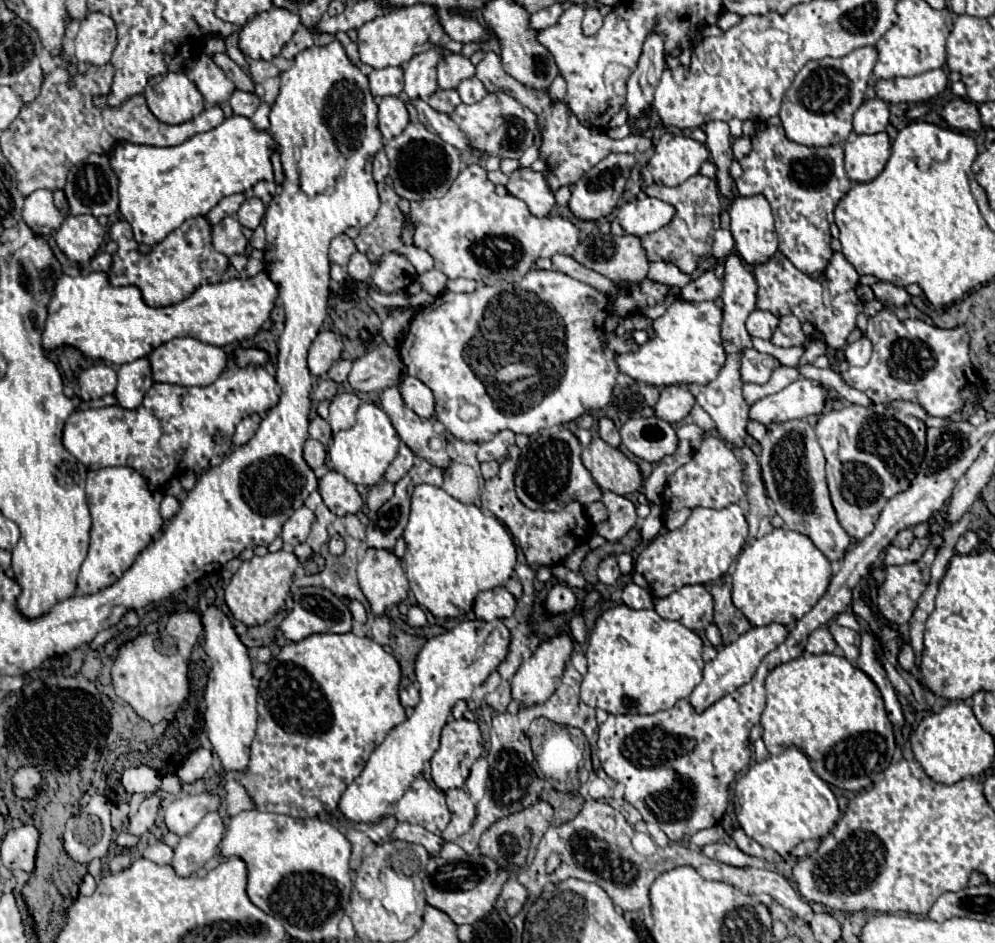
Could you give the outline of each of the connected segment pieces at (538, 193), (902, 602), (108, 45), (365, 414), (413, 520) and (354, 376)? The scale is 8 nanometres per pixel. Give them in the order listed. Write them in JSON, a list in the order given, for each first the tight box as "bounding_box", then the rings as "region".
[{"bounding_box":[506,164,556,218],"region":[[[552,164],[542,172],[534,172],[532,168],[518,168],[516,172],[512,172],[510,182],[506,184],[508,192],[524,200],[530,212],[538,218],[548,216],[556,206],[554,192],[548,186],[548,174],[552,174]]]},{"bounding_box":[876,534,944,626],"region":[[[932,534],[932,540],[930,540],[930,546],[928,550],[924,552],[924,556],[918,560],[918,562],[912,562],[912,564],[904,564],[904,566],[886,566],[884,572],[886,572],[886,578],[884,582],[878,586],[878,596],[876,596],[876,604],[878,604],[878,610],[894,624],[902,626],[902,624],[908,624],[916,606],[918,606],[918,600],[920,596],[924,594],[924,590],[928,588],[928,582],[930,582],[930,566],[940,550],[940,546],[944,544],[944,538],[942,534]]]},{"bounding_box":[76,12,118,66],"region":[[[92,12],[84,22],[80,22],[80,30],[76,36],[76,58],[94,66],[108,64],[116,42],[118,32],[114,20],[100,12]]]},{"bounding_box":[328,402,400,486],"region":[[[364,402],[364,404],[360,404],[360,408],[356,412],[356,424],[348,430],[334,434],[328,454],[334,464],[334,470],[344,474],[352,484],[374,486],[384,476],[388,464],[398,454],[398,446],[400,446],[400,436],[394,430],[386,412],[370,402]]]},{"bounding_box":[404,484,516,618],"region":[[[420,484],[414,488],[412,494],[412,508],[410,520],[404,528],[404,542],[406,542],[406,578],[410,582],[410,590],[416,598],[418,606],[424,606],[436,618],[458,618],[472,610],[474,598],[482,590],[490,590],[496,586],[504,586],[514,570],[516,564],[516,548],[508,530],[488,512],[480,510],[479,499],[474,502],[476,506],[466,506],[452,498],[438,486]]]},{"bounding_box":[348,344,404,392],"region":[[[380,344],[372,352],[354,360],[348,382],[358,392],[378,392],[400,384],[404,378],[404,362],[396,348]]]}]

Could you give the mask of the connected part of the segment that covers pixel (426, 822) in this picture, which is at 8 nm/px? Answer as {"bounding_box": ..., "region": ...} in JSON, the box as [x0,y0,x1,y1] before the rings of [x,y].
{"bounding_box":[394,776,452,836],"region":[[[418,776],[406,794],[396,802],[394,818],[398,822],[418,824],[428,832],[440,836],[452,820],[452,812],[446,806],[446,796],[440,788]]]}

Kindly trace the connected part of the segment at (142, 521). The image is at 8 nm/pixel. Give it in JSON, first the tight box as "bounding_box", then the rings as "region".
{"bounding_box":[78,466,164,594],"region":[[[128,466],[102,468],[88,472],[86,500],[92,514],[90,550],[78,574],[78,588],[82,594],[96,594],[112,586],[134,562],[134,558],[152,542],[152,536],[162,528],[160,503],[164,491],[152,488],[136,470]]]}

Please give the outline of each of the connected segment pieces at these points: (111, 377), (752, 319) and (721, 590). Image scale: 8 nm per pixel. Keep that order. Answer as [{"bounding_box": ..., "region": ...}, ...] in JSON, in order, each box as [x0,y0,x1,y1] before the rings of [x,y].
[{"bounding_box":[78,364,116,400],"region":[[[106,364],[90,366],[80,374],[78,386],[82,392],[82,400],[98,400],[106,394],[114,394],[116,372]]]},{"bounding_box":[746,310,780,340],"region":[[[754,310],[746,320],[746,330],[748,330],[750,336],[770,340],[778,324],[780,324],[778,316],[768,314],[766,310]]]},{"bounding_box":[710,582,750,644],"region":[[[716,582],[710,586],[710,594],[714,600],[714,624],[720,628],[724,644],[734,642],[738,636],[750,630],[750,622],[746,616],[732,604],[732,592],[724,582]]]}]

